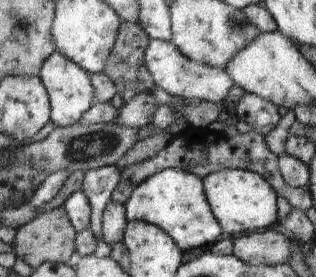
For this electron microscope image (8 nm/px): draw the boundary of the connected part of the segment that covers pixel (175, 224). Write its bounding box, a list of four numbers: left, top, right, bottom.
[125,169,221,251]

